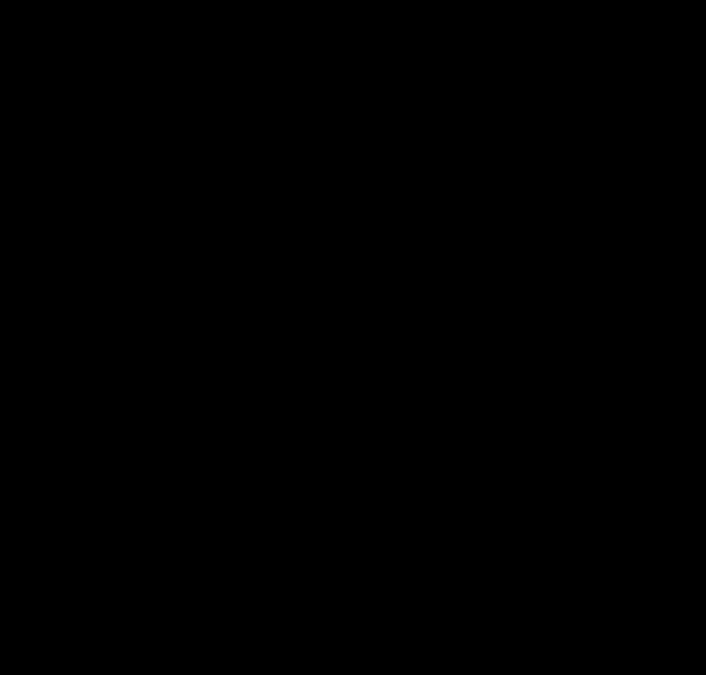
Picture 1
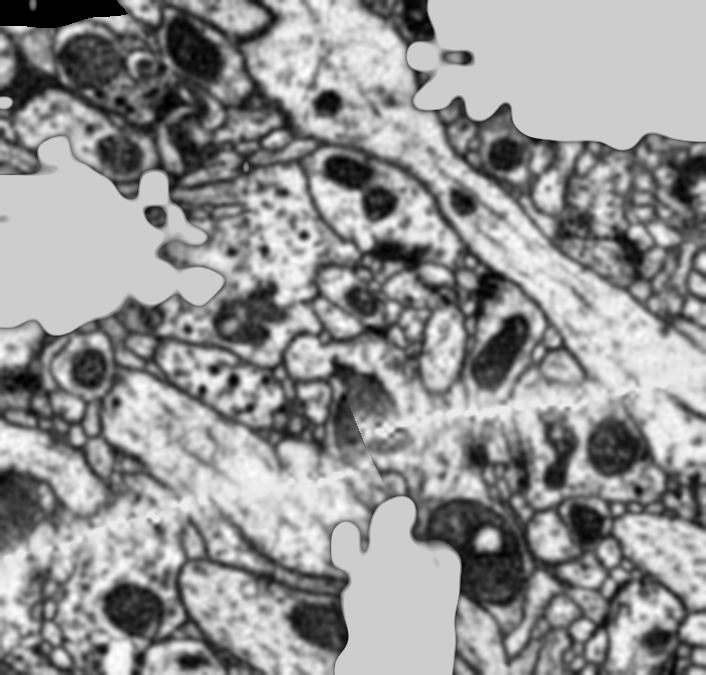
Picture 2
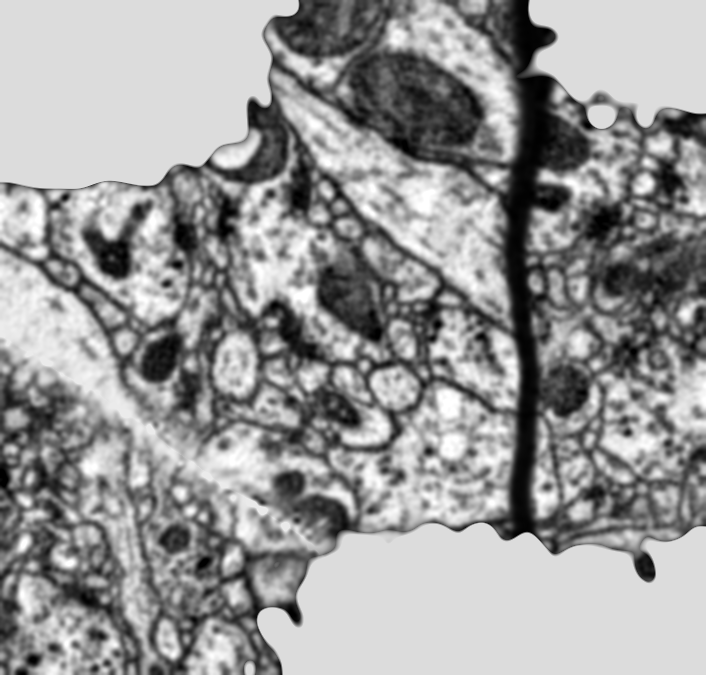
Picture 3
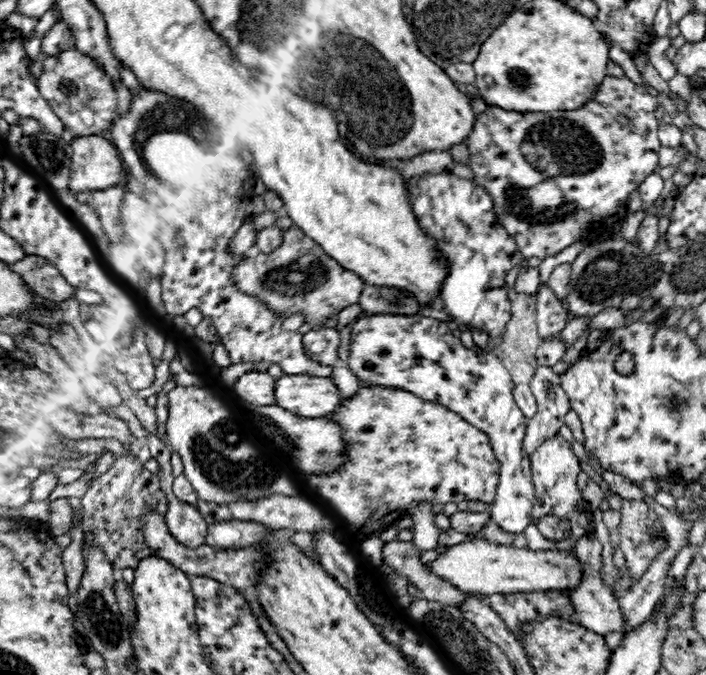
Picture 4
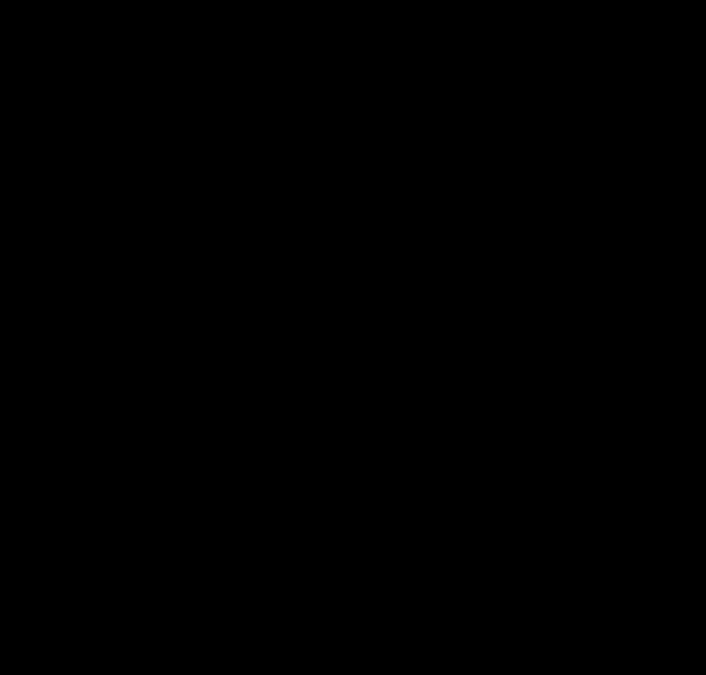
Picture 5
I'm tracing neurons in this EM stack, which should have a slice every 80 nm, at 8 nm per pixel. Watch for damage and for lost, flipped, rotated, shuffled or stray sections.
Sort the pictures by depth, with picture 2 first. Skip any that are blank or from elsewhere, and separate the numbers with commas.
2, 3, 4

